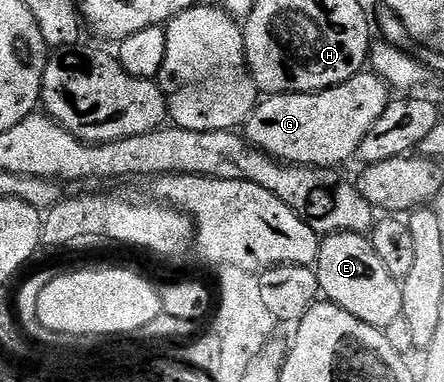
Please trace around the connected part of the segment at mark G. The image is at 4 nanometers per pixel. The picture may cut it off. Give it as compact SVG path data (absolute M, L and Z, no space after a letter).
M362 70L347 82L322 92L282 92L279 96L262 99L245 121L243 136L258 152L280 160L282 164L336 169L341 166L337 164L345 164L356 157L363 138L367 138L367 130L379 122L383 110L387 110L390 102L391 92L385 81L371 70Z

